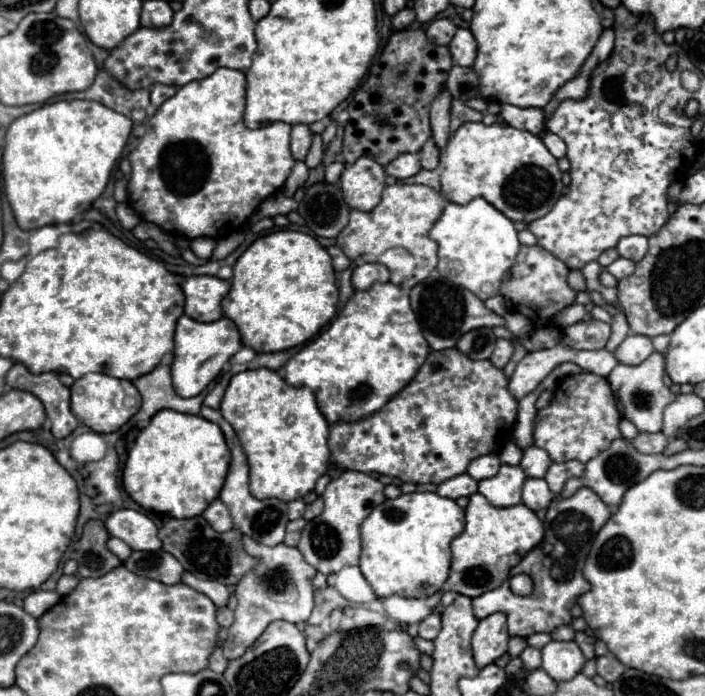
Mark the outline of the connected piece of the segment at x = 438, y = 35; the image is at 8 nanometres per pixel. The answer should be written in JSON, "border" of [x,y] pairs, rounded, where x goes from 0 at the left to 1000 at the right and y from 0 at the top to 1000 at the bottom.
{"border":[[[624,26],[624,29],[616,29],[616,32],[607,37],[604,52],[607,52],[607,57],[616,60],[616,63],[635,66],[644,46],[647,46],[647,37],[644,37],[635,26]]]}

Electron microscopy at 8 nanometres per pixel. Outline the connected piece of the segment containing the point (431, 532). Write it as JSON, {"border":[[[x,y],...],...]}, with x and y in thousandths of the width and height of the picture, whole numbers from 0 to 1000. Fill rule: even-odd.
{"border":[[[584,707],[545,718],[511,753],[511,819],[536,859],[556,853],[604,859],[627,848],[638,819],[638,779],[658,761],[658,733],[618,707]]]}

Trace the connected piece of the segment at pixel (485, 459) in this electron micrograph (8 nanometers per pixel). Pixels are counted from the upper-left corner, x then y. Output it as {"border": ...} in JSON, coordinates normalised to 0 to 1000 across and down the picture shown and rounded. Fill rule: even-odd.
{"border":[[[689,652],[689,655],[681,655],[681,658],[667,664],[664,681],[681,693],[681,690],[698,687],[706,678],[709,670],[712,670],[712,664],[709,664],[709,658],[704,652]]]}

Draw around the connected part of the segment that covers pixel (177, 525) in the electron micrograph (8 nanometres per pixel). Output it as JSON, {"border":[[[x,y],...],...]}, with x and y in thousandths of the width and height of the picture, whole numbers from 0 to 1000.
{"border":[[[287,741],[267,747],[238,744],[235,753],[227,759],[227,776],[233,782],[233,790],[238,790],[261,813],[264,822],[272,822],[281,830],[301,830],[318,839],[338,839],[338,833],[366,810],[360,799],[349,796],[343,767],[338,761],[312,767],[301,761]]]}

